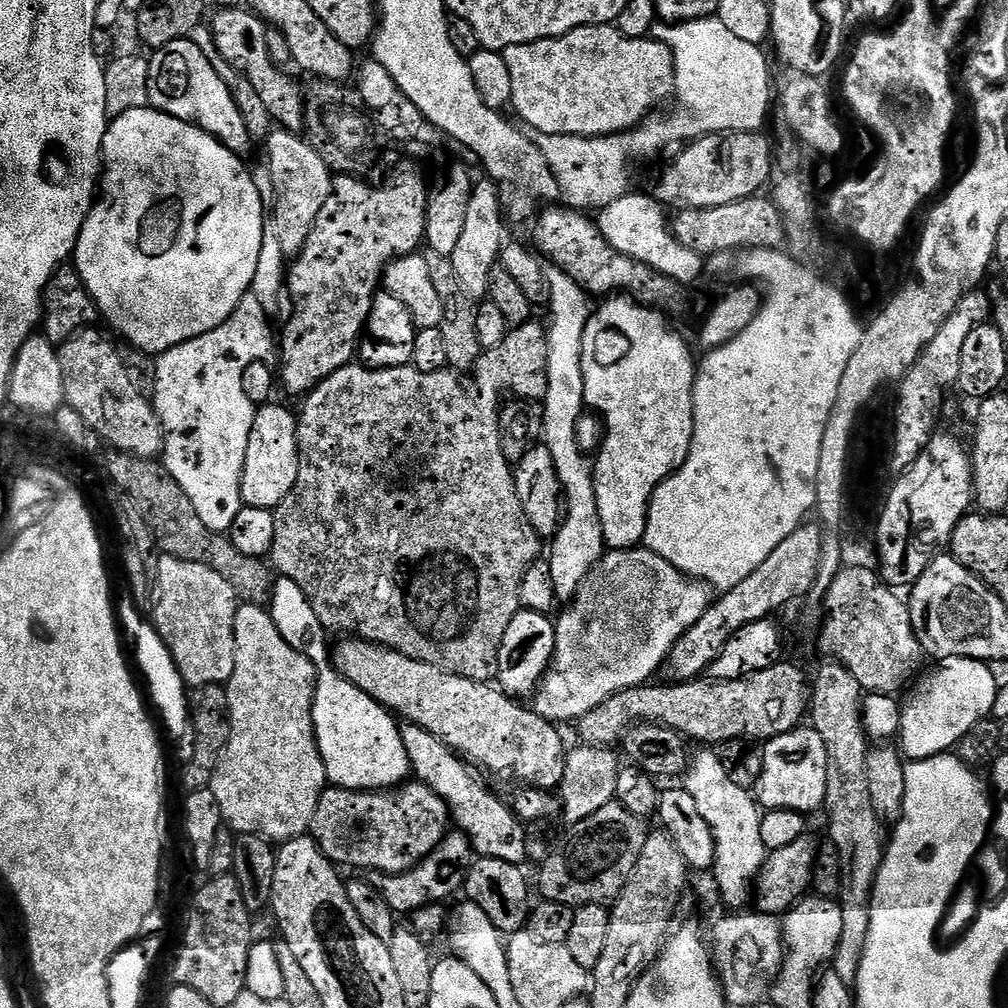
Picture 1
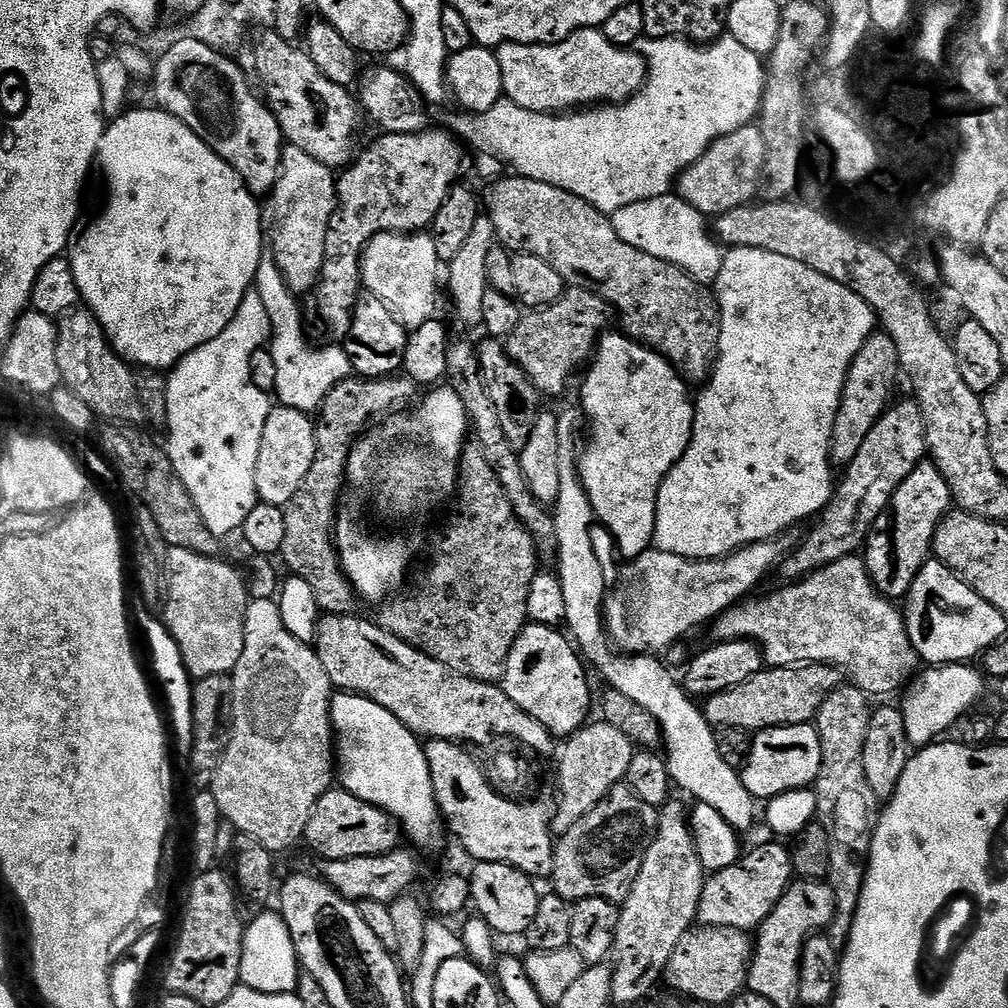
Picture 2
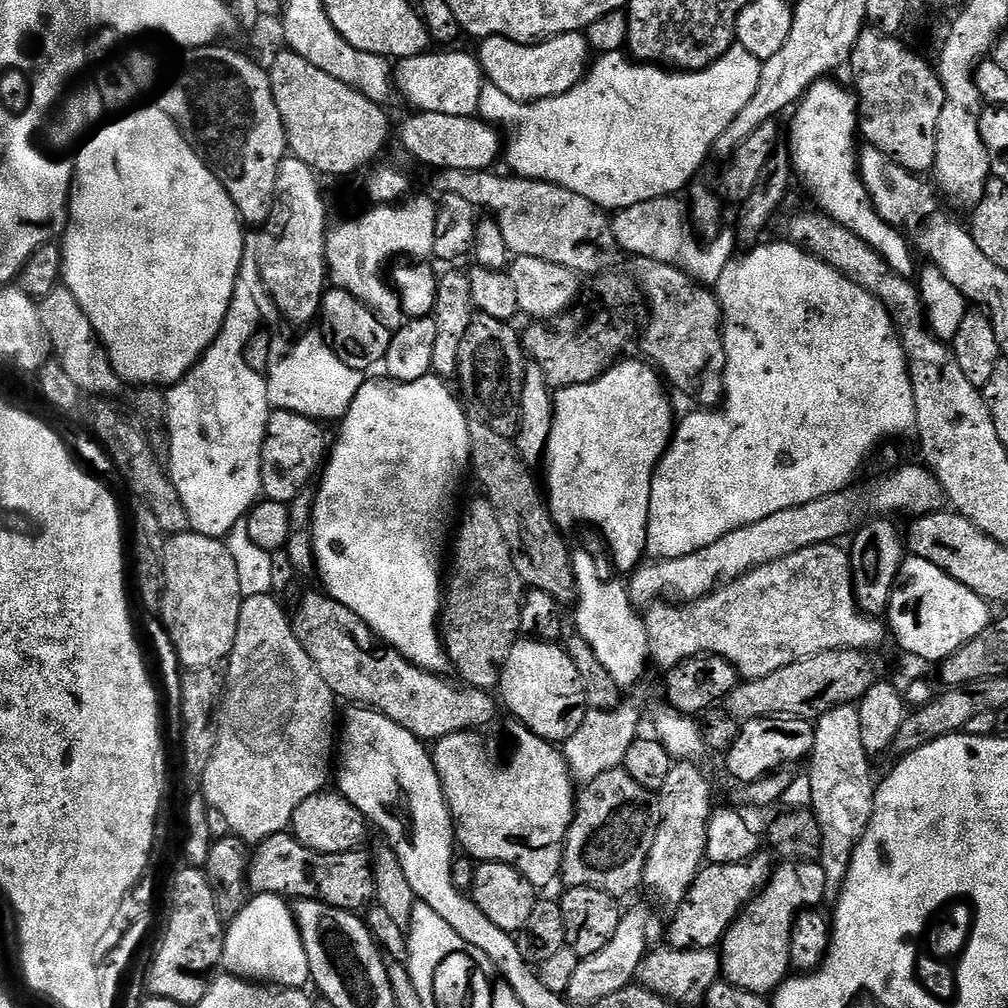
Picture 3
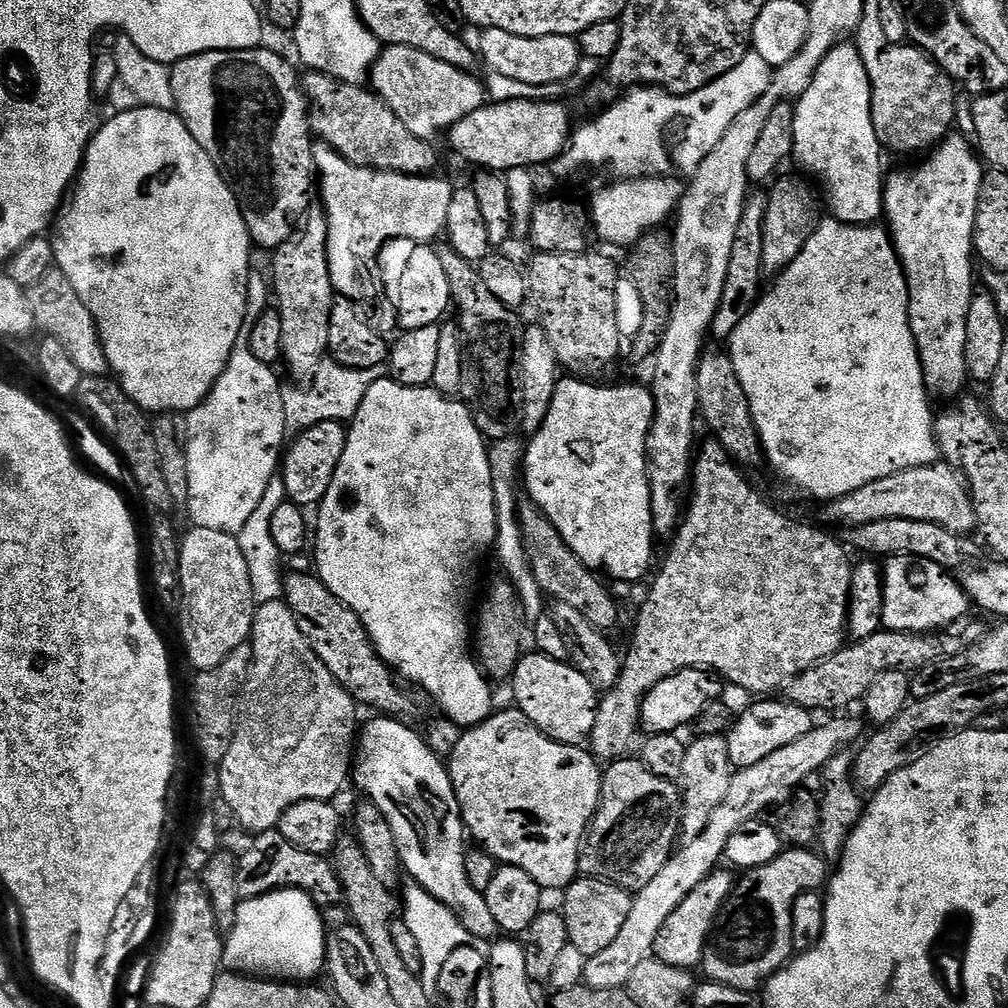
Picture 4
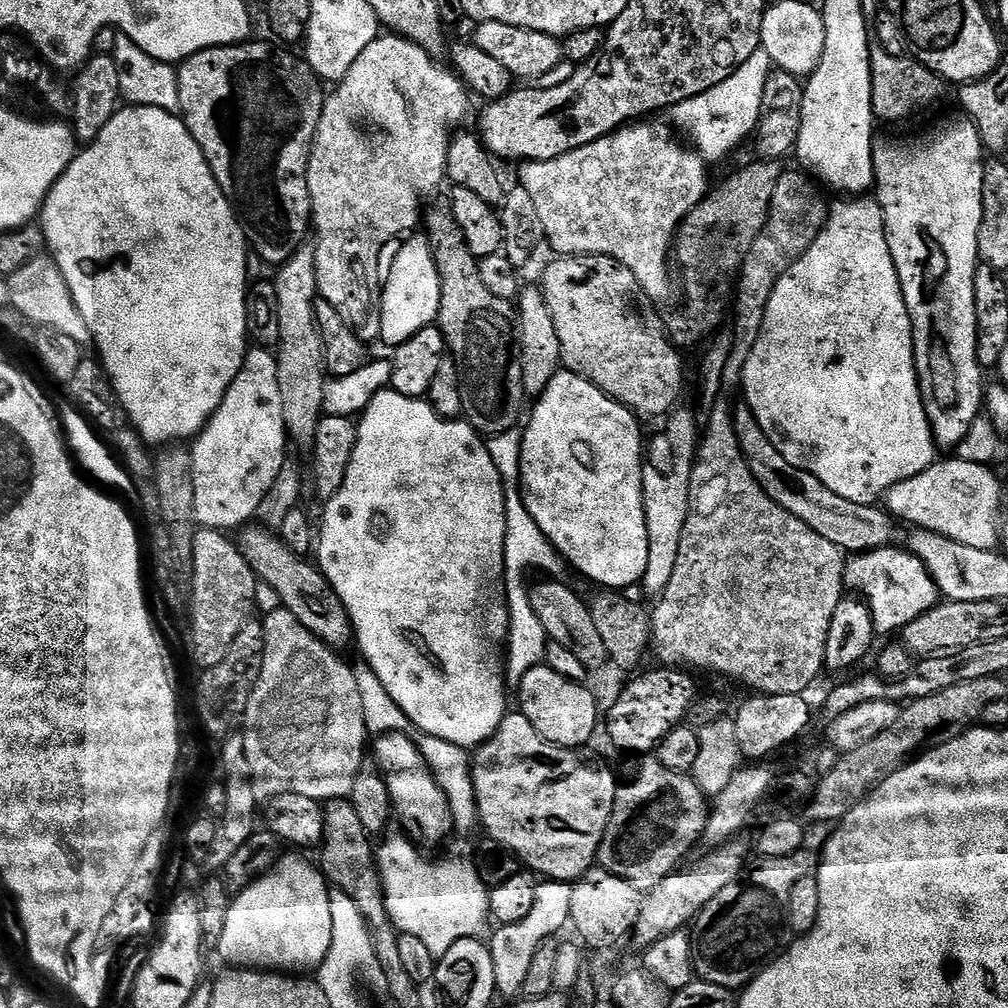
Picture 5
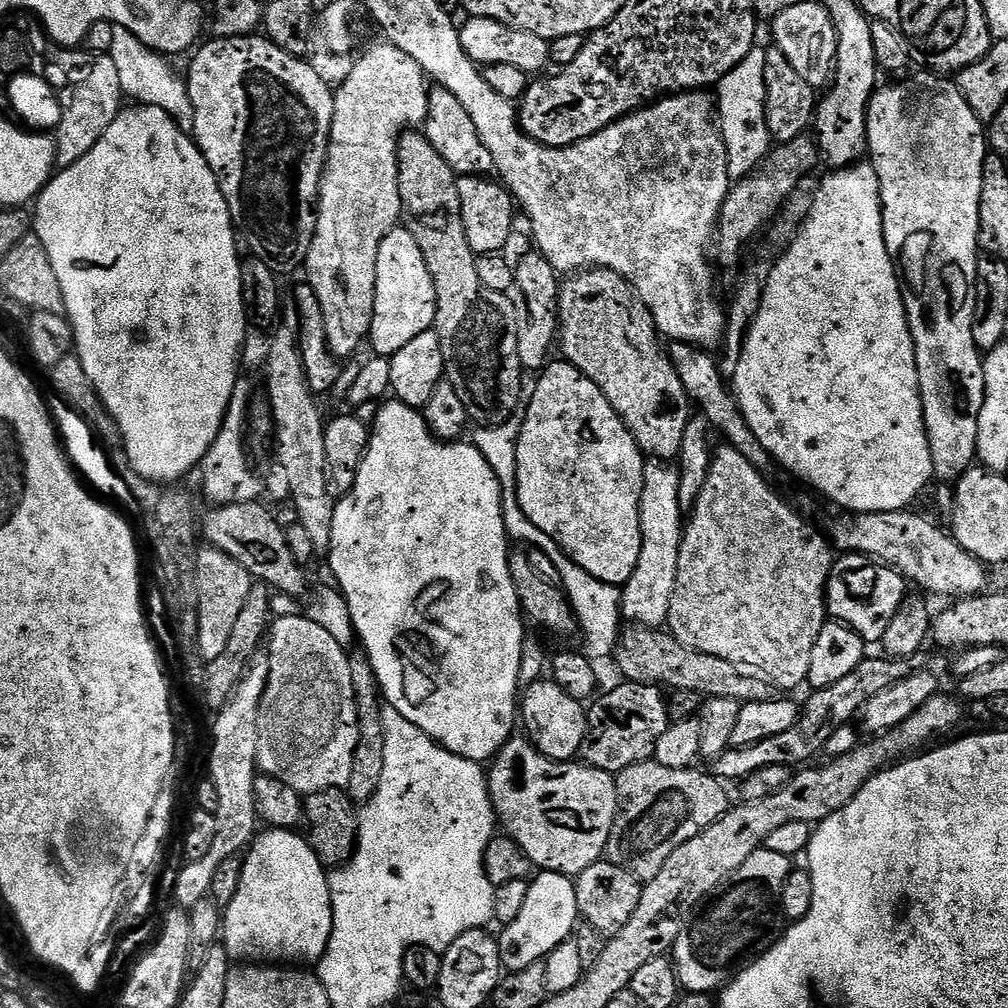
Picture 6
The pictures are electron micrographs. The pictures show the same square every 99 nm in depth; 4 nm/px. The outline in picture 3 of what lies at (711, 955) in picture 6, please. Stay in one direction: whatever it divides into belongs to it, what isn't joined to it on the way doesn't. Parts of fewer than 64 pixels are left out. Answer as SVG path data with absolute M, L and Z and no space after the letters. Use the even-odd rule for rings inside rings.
M781 863L773 871L772 879L761 888L759 896L728 928L719 945L723 979L735 988L759 996L775 993L790 976L790 938L796 916L805 908L820 908L825 903L825 894L826 874L820 863Z

